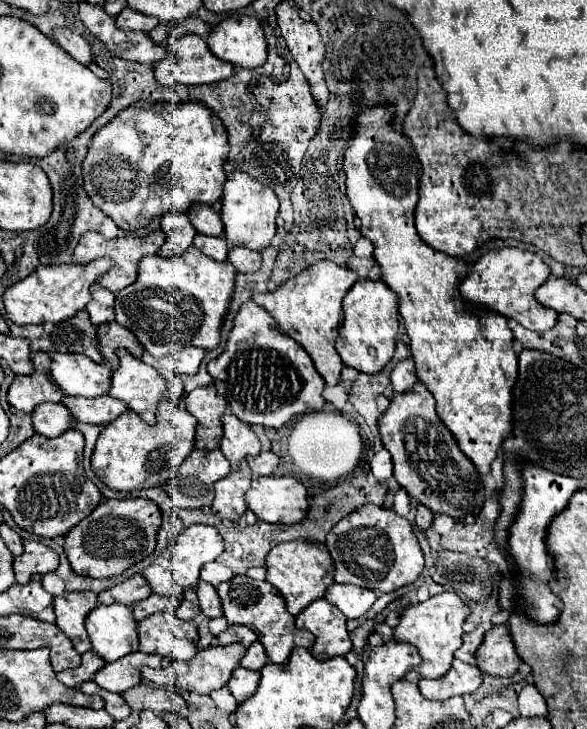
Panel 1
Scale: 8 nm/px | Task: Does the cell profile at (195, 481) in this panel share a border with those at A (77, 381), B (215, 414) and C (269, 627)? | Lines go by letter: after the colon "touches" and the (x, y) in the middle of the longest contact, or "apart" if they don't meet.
A: apart
B: touches (205, 449)
C: apart

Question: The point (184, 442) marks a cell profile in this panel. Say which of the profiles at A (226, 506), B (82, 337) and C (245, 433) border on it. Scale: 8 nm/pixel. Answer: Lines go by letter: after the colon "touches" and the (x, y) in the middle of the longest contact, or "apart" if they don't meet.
A: apart
B: apart
C: apart

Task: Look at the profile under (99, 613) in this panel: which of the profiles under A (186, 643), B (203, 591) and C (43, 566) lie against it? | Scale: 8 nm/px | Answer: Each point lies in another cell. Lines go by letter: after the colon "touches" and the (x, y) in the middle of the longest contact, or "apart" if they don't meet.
A: touches (137, 635)
B: apart
C: apart

